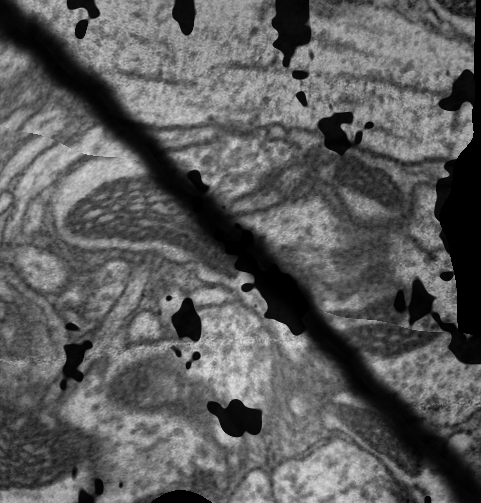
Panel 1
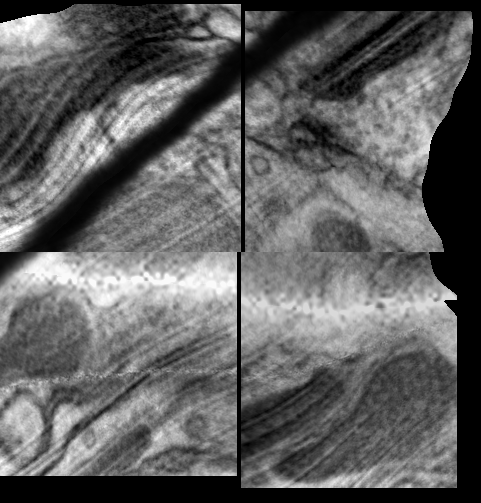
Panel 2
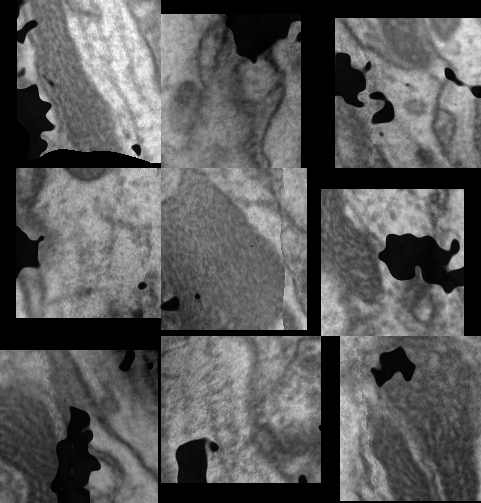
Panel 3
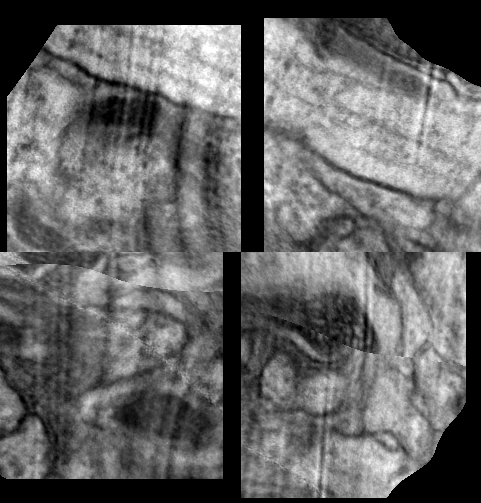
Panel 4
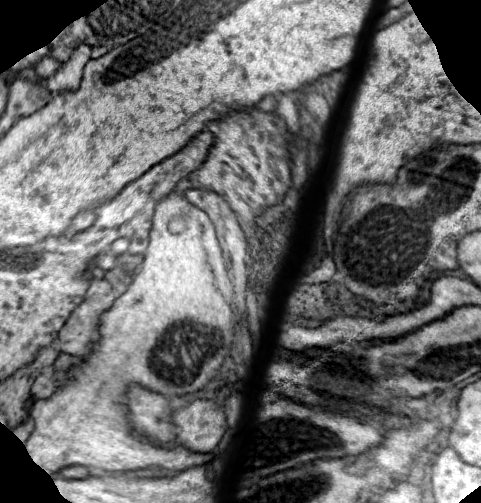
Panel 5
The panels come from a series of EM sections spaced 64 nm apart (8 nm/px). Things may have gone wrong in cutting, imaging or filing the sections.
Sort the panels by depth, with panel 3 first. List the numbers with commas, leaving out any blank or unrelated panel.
3, 2, 5, 4, 1

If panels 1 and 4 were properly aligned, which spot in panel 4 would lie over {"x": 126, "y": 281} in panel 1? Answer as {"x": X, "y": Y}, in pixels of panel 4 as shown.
{"x": 265, "y": 364}

